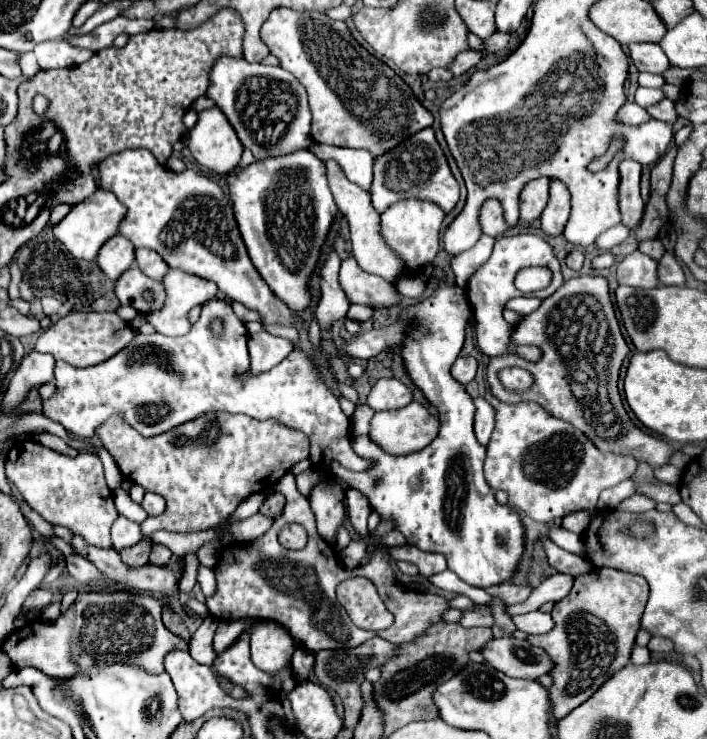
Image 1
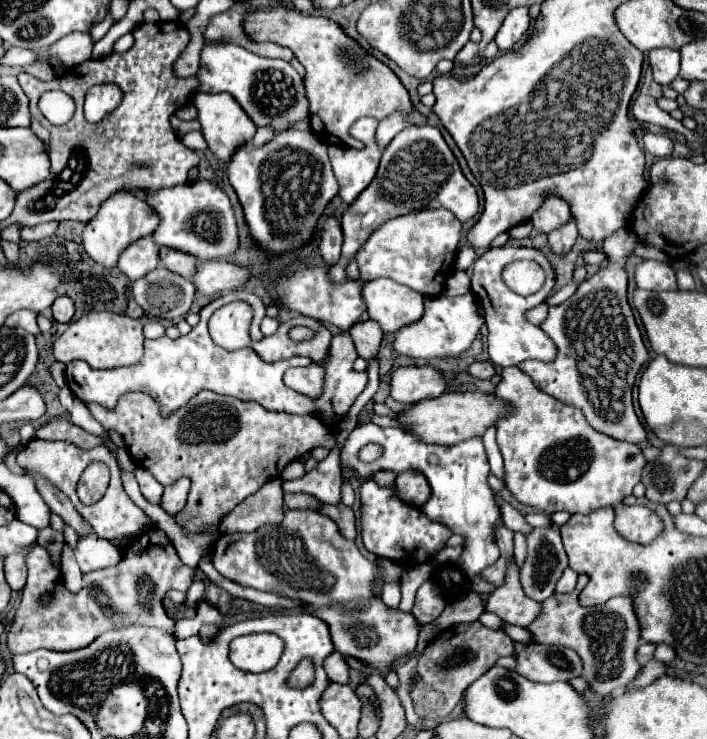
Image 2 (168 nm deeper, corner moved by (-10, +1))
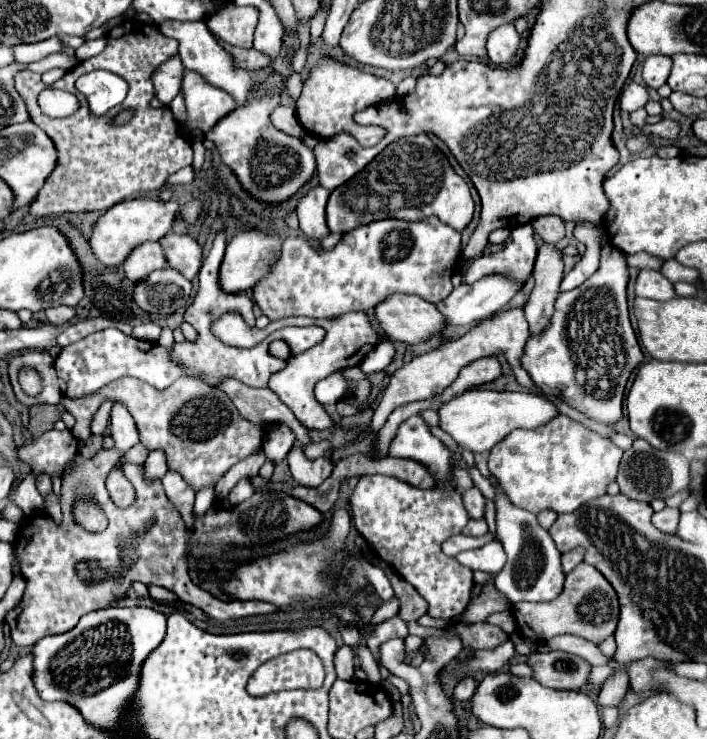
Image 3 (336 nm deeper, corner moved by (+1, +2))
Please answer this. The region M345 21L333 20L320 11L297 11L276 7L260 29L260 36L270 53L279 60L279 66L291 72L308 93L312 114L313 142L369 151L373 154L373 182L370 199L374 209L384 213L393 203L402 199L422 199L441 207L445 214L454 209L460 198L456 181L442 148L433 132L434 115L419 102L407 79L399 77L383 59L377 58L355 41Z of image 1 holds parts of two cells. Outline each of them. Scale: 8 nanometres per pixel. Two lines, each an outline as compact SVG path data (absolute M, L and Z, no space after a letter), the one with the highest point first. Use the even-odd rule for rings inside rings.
M276 7L260 29L260 36L270 53L279 60L279 66L291 72L308 93L312 114L313 142L369 151L374 159L380 158L409 140L411 135L432 127L434 115L419 102L407 79L399 77L383 59L377 58L355 41L345 21L333 20L320 11L297 11Z
M425 128L411 135L400 146L374 159L373 182L370 199L374 209L384 213L393 203L402 199L422 199L441 207L445 214L454 209L460 198L459 183L456 181L442 148L439 147L433 128Z

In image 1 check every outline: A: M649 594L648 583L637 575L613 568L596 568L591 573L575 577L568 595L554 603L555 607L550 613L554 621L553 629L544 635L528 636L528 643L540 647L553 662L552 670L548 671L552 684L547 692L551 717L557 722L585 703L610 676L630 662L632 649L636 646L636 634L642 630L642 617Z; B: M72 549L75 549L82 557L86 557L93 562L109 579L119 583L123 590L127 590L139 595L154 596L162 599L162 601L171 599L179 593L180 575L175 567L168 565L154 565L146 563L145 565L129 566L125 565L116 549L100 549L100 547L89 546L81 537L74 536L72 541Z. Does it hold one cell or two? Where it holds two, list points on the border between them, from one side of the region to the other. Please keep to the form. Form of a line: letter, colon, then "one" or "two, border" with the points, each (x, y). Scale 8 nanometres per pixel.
A: one
B: one

